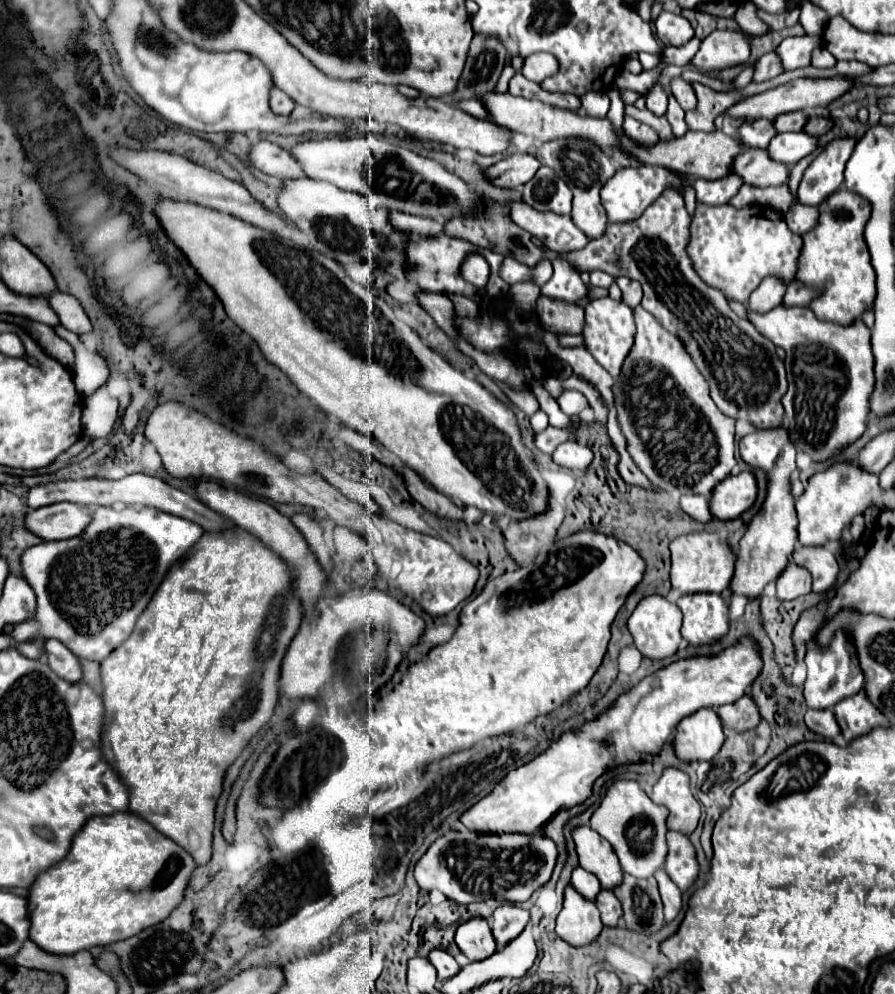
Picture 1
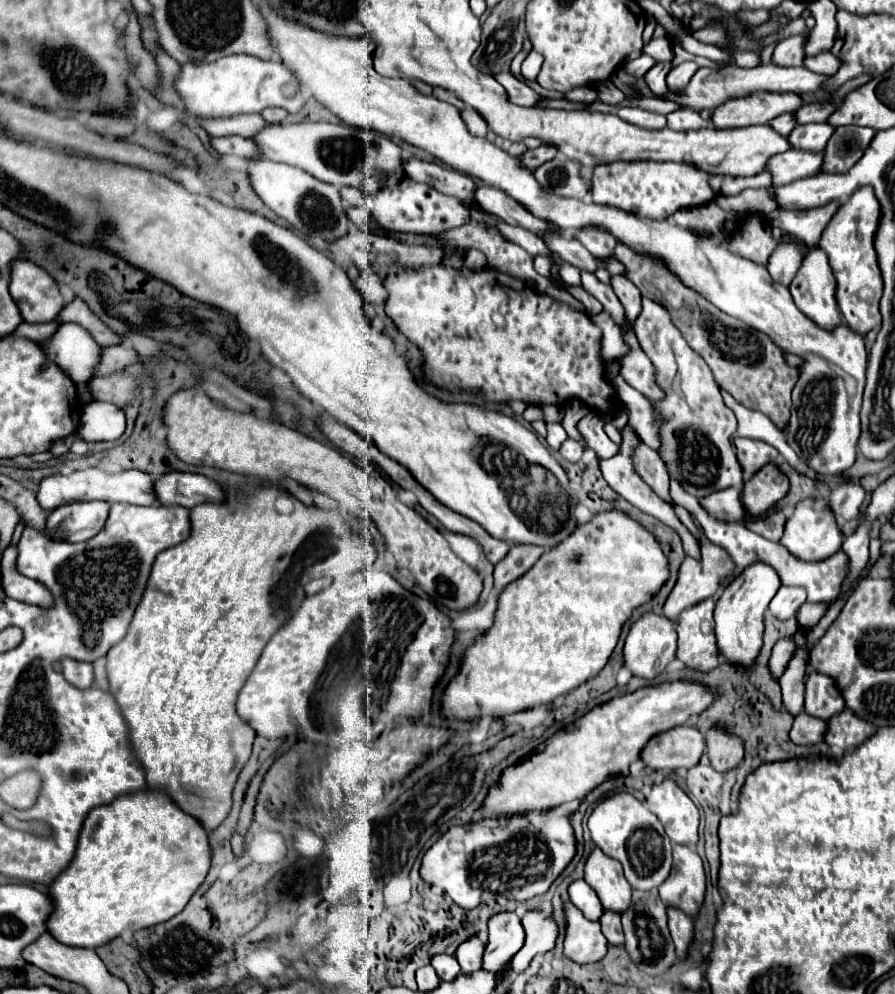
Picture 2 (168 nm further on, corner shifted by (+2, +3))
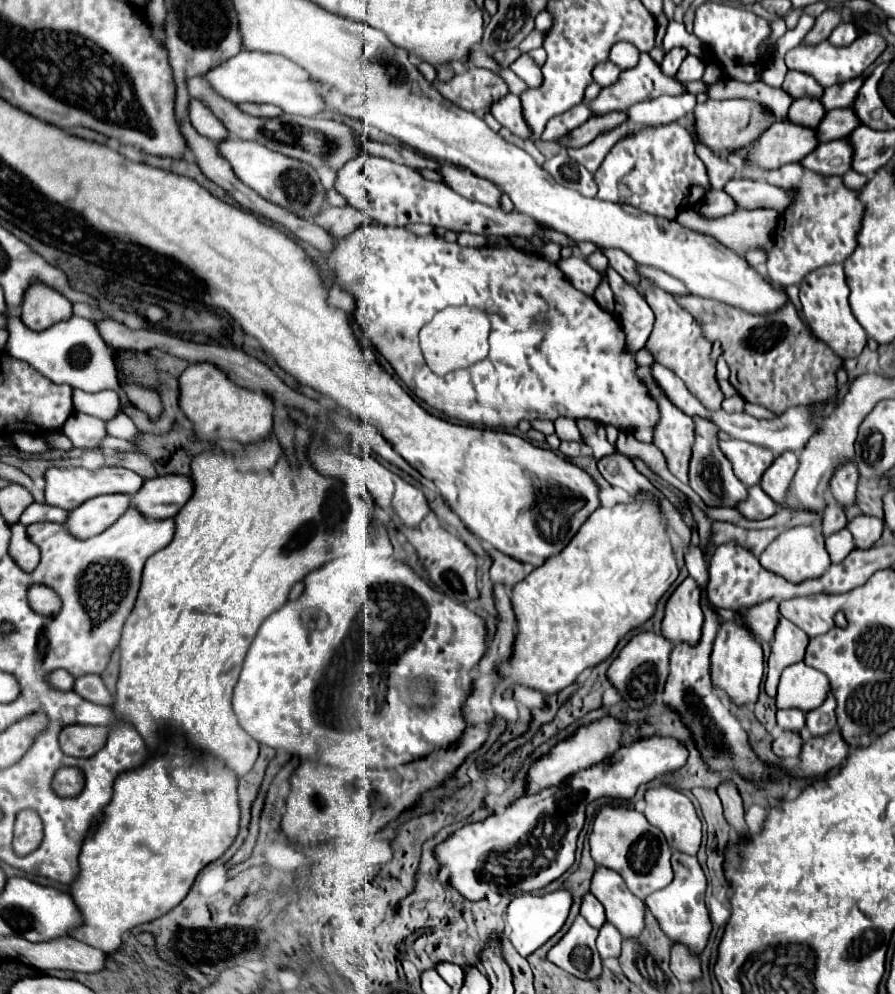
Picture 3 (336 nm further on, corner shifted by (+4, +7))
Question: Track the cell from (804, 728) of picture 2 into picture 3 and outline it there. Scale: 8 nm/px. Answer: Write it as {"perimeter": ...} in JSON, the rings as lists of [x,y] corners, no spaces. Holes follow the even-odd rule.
{"perimeter":[[[783,732],[779,738],[773,740],[773,752],[781,758],[799,758],[799,748],[803,746],[801,734],[795,736],[795,732]]]}

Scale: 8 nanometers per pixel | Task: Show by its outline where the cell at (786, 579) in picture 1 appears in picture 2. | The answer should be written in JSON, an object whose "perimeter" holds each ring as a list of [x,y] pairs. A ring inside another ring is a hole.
{"perimeter":[[[781,586],[779,592],[773,596],[771,604],[769,604],[769,612],[773,614],[773,618],[777,620],[787,620],[789,616],[795,616],[795,612],[799,610],[799,606],[805,602],[805,590],[801,588],[785,588]]]}

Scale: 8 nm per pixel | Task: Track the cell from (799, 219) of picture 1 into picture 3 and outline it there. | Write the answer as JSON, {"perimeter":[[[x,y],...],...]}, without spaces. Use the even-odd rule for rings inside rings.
{"perimeter":[[[847,172],[847,174],[843,176],[843,184],[845,184],[845,188],[849,188],[849,190],[861,190],[861,188],[865,186],[865,182],[867,182],[867,178],[861,176],[861,174],[857,174],[857,172]]]}

